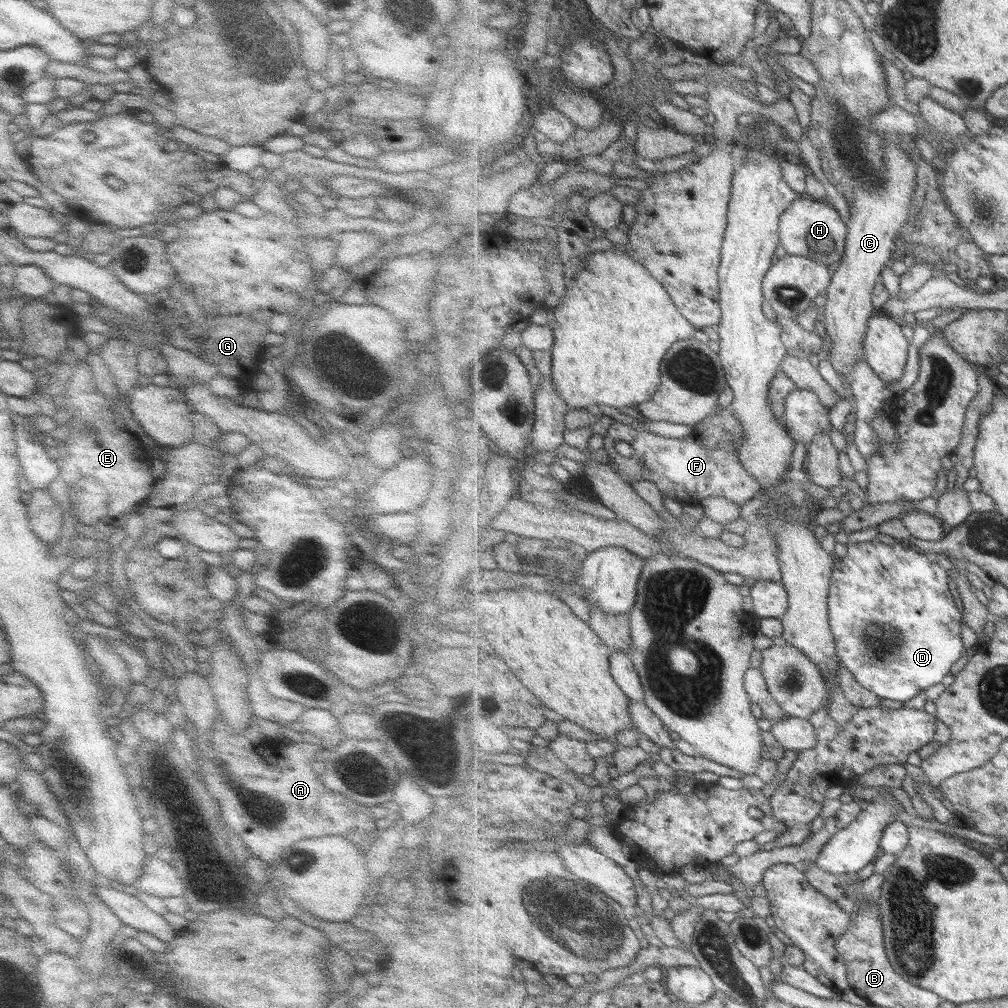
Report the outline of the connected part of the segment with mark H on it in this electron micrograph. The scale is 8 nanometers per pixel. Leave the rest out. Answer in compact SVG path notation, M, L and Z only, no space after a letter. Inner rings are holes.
M801 196L780 218L780 245L788 254L804 256L825 263L832 272L838 269L846 251L848 224L843 222L839 212L826 201Z

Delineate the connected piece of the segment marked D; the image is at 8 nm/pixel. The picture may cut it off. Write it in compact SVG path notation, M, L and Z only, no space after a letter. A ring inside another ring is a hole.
M872 541L859 544L847 544L848 552L845 557L840 558L836 562L832 573L832 586L828 596L828 611L829 622L832 628L832 634L836 639L836 653L853 676L865 687L867 690L875 693L880 698L889 698L889 700L897 700L897 702L907 702L913 700L915 696L921 694L921 690L925 692L927 688L943 682L943 678L949 675L953 666L959 662L959 658L965 652L963 646L963 638L961 638L961 628L963 628L963 616L959 606L951 596L951 578L949 572L941 566L941 564L932 562L927 555L920 551L905 547L897 542L895 545L885 544L880 541Z

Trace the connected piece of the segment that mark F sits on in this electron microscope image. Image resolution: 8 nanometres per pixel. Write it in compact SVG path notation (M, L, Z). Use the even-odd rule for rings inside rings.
M613 421L603 437L603 448L610 457L609 465L619 477L633 485L637 481L653 482L665 492L665 496L677 502L702 502L709 497L723 497L743 506L761 493L761 484L742 465L739 456L728 442L722 442L720 448L708 448L704 440L694 431L682 439L661 437L636 425L625 425ZM617 440L629 443L634 448L631 457L621 456L615 450Z

